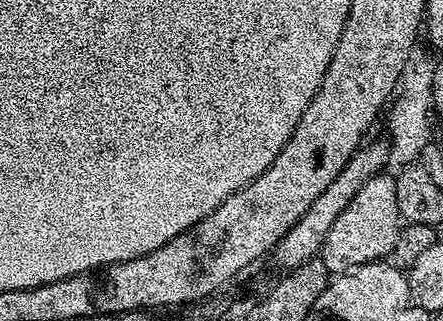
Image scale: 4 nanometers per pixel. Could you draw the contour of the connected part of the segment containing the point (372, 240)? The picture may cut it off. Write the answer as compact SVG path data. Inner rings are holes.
M389 173L378 174L340 212L340 217L332 228L328 228L328 236L322 245L320 255L322 263L330 269L331 275L345 274L369 262L389 259L392 244L396 244L396 236L400 229L398 205L396 204L396 184Z

